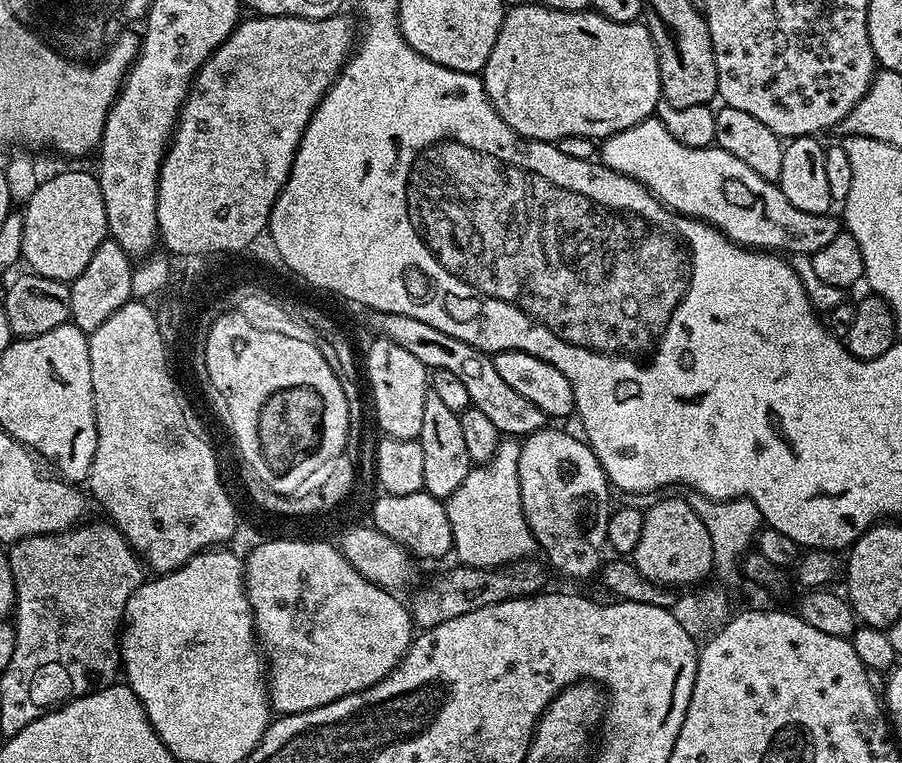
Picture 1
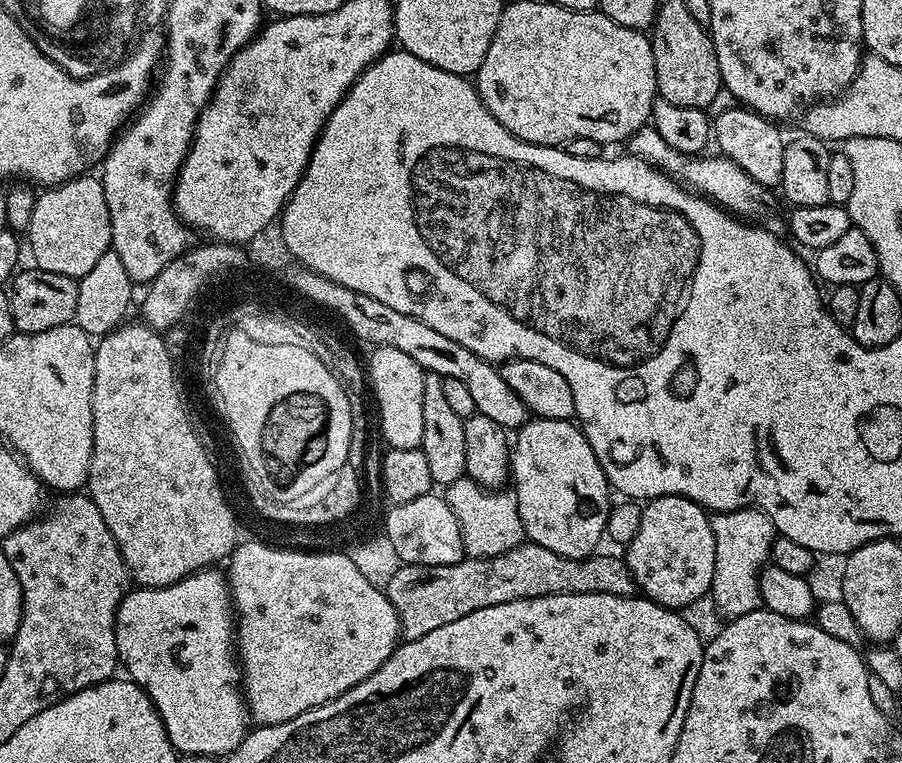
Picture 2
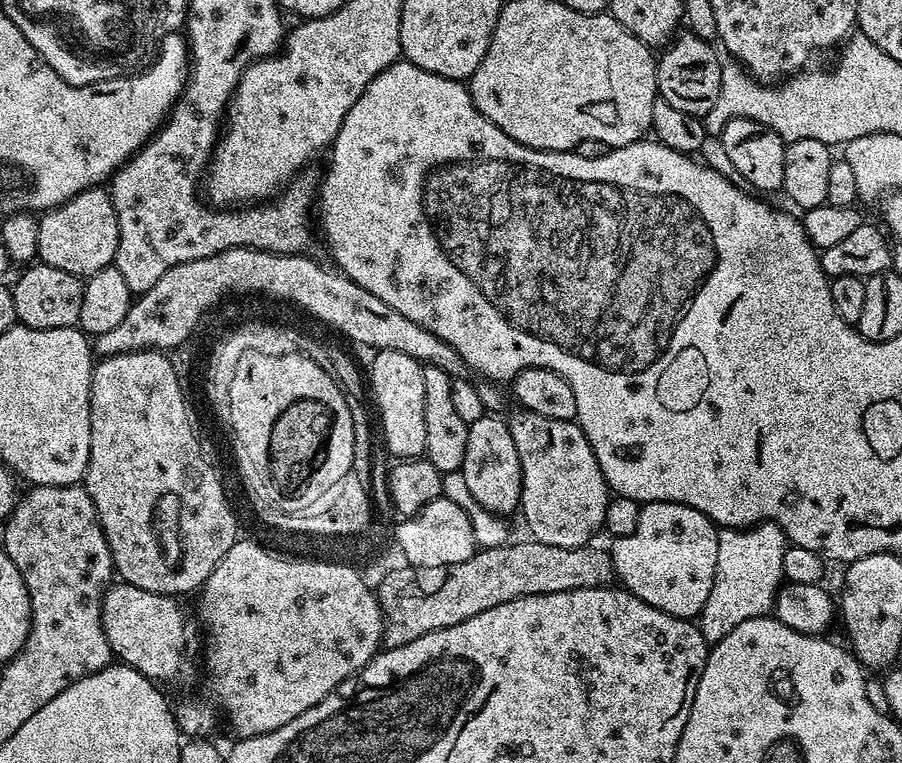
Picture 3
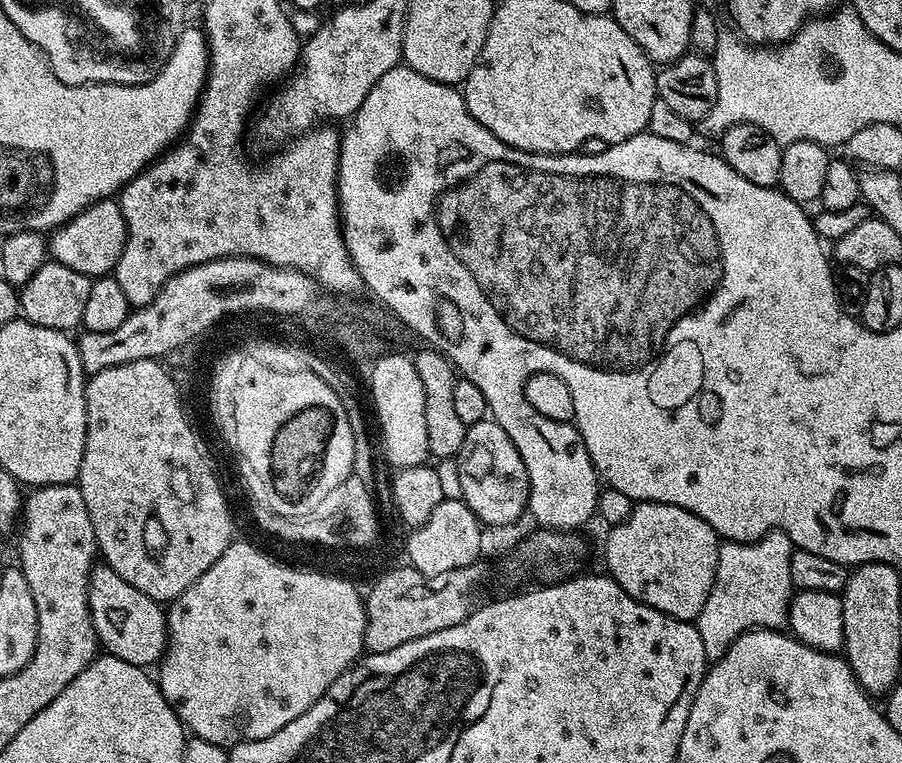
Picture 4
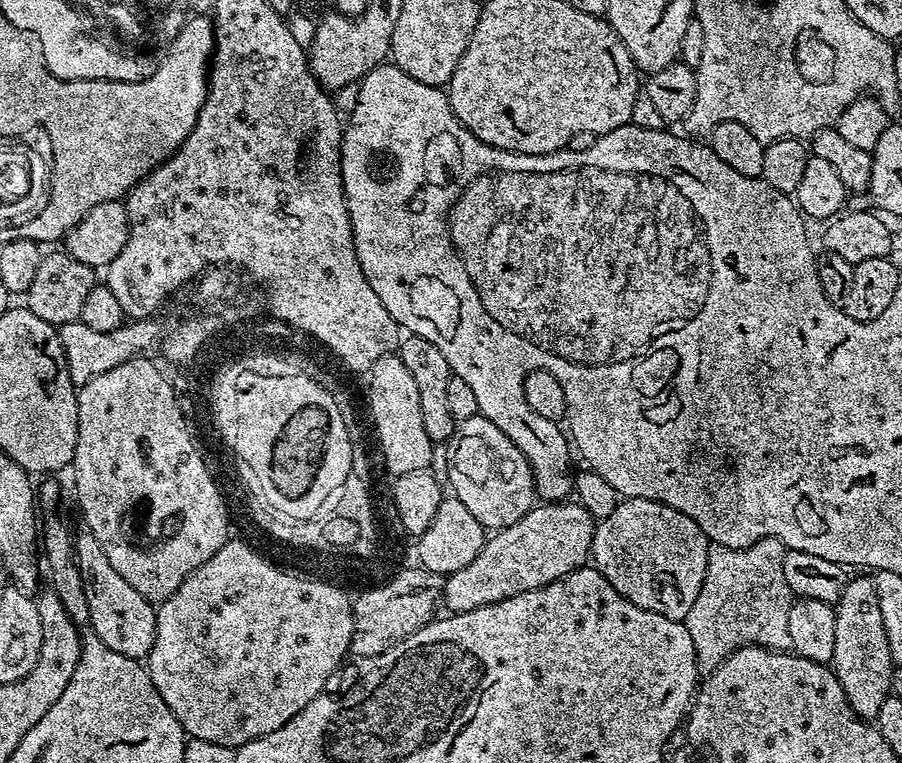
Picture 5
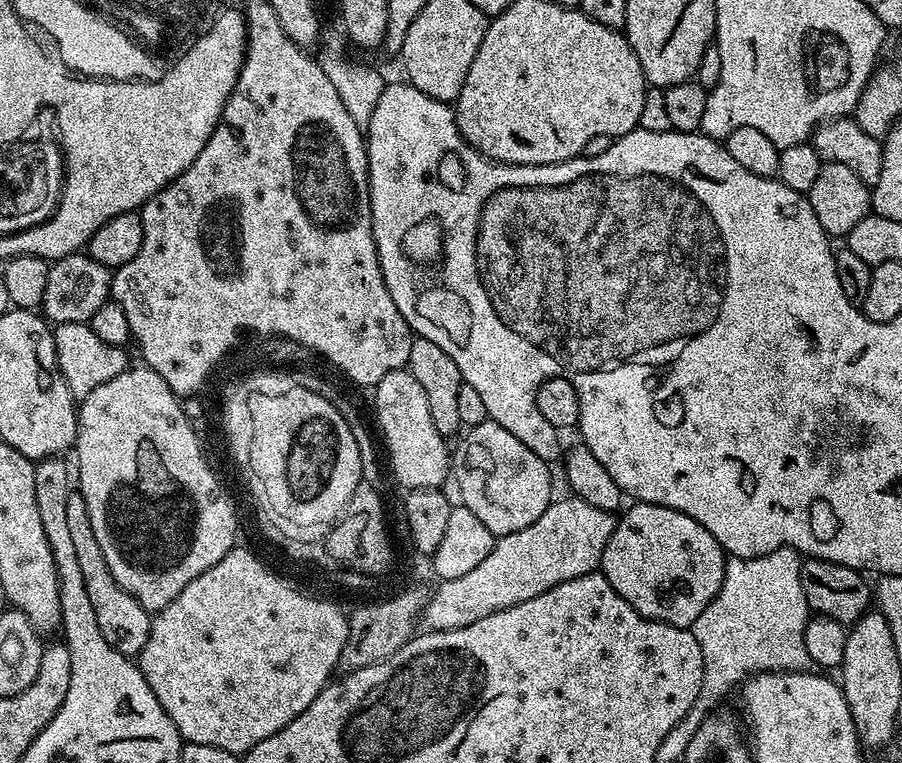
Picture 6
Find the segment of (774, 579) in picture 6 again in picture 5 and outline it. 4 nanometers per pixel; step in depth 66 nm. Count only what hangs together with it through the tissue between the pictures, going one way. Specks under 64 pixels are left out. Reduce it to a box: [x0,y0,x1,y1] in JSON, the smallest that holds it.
[686,540,794,670]

